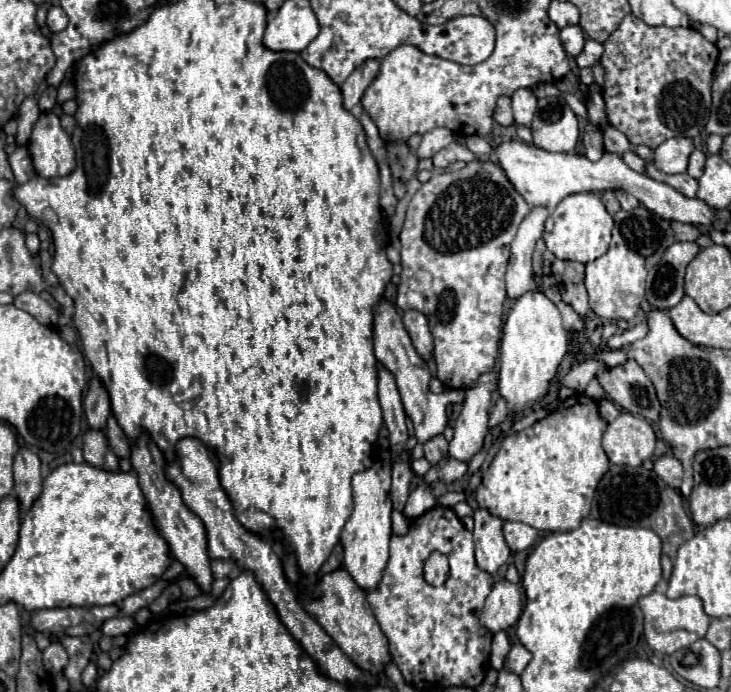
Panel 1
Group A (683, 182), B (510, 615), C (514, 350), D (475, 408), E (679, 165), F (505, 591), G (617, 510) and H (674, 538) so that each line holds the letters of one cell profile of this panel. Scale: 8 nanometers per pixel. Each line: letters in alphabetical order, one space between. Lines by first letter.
A
B F
C
D
E
G H

